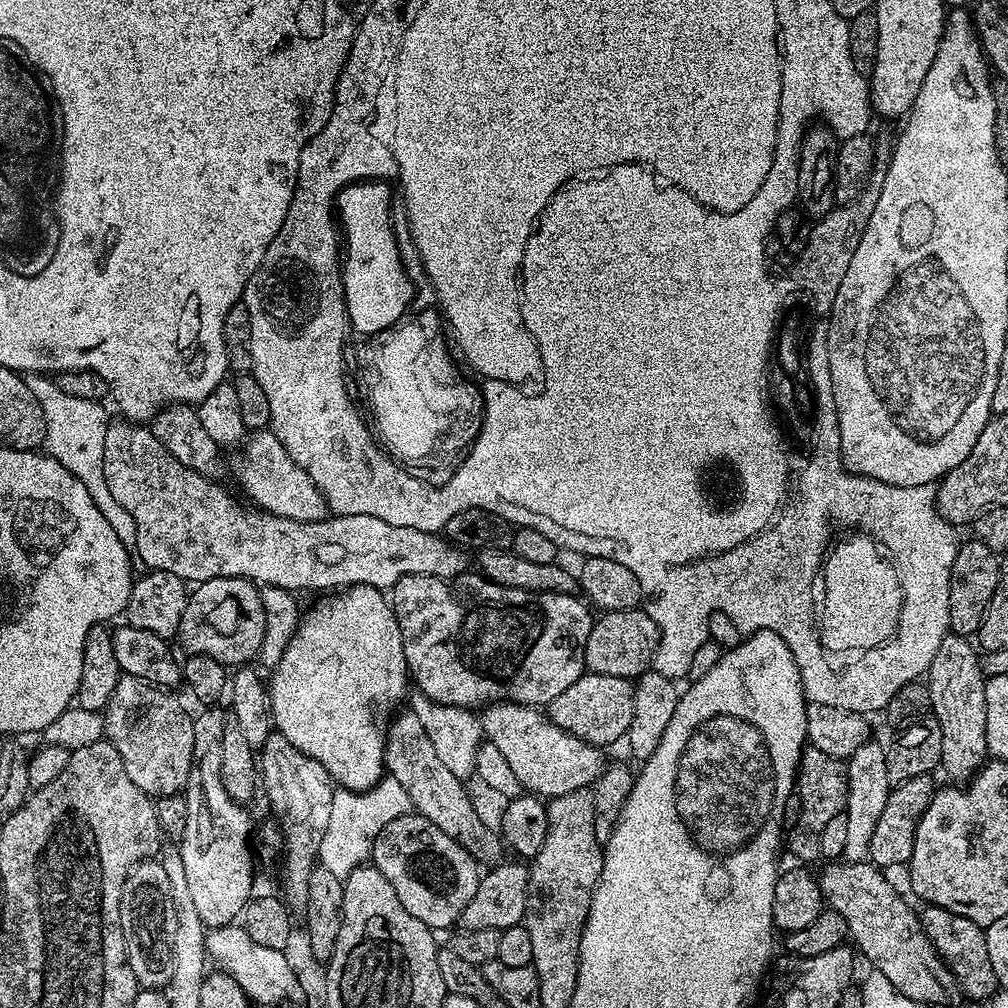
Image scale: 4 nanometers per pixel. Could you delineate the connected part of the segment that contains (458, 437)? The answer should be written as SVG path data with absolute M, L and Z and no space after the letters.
M428 312L428 316L415 316L415 318L399 320L396 324L373 335L370 340L370 366L376 387L376 416L380 416L380 429L385 432L385 439L388 440L388 444L392 444L392 452L396 452L396 456L400 456L400 460L408 460L408 464L425 464L427 468L435 471L442 464L450 461L453 463L458 455L458 449L464 448L464 444L468 444L468 440L476 440L484 418L484 400L478 398L476 392L472 392L472 388L468 388L468 384L464 384L464 380L460 380L460 376L456 376L456 368L452 368L450 354L444 353L444 343L440 341L440 328L436 328L436 316L432 316L432 312Z

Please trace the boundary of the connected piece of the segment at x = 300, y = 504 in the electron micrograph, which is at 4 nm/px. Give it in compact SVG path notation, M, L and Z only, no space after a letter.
M271 430L253 431L243 441L240 450L240 457L236 460L236 480L244 487L245 494L252 499L249 501L255 507L275 516L302 522L322 520L329 515L328 503L324 501L318 486L314 486L310 474L302 470L302 466L298 466L290 454L286 454L286 446L278 442Z

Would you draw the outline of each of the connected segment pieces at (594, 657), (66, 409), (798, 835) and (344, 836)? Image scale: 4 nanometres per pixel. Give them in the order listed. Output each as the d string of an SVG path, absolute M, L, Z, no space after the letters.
M639 607L620 611L605 611L595 617L586 638L584 667L589 672L606 674L614 678L632 680L652 668L652 660L659 646L661 628Z
M32 374L27 377L30 390L34 390L34 398L42 406L46 414L46 434L44 444L47 455L53 456L70 474L76 472L76 460L84 460L88 468L92 468L92 440L106 442L106 430L110 423L109 417L104 417L104 404L99 400L73 398L56 388L55 379L44 374Z
M811 746L805 747L804 754L800 758L800 770L796 777L795 791L802 802L802 814L798 817L798 826L787 829L786 832L786 852L792 856L797 856L797 861L808 862L804 860L821 859L820 839L822 838L822 829L830 823L830 818L834 814L844 811L845 804L848 803L848 769L845 761L836 760L830 754L822 754L822 750Z
M391 778L379 780L367 792L333 791L330 826L326 826L326 835L322 837L318 857L319 867L343 878L350 875L356 868L367 865L374 842L386 826L386 822L394 822L394 818L409 815L411 808L412 802L406 790L402 790L402 786L398 786L398 782Z

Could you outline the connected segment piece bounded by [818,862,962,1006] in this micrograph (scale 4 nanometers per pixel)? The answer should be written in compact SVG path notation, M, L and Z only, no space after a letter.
M828 862L825 868L818 872L820 889L824 895L827 907L832 908L842 918L846 918L848 935L851 943L858 949L859 955L872 963L871 967L890 978L890 986L908 998L914 998L921 1006L928 1004L944 1004L947 1000L961 999L962 993L954 974L944 963L943 956L936 953L936 947L920 925L920 916L902 897L896 893L896 888L887 880L885 873L871 862L850 864L847 862Z

